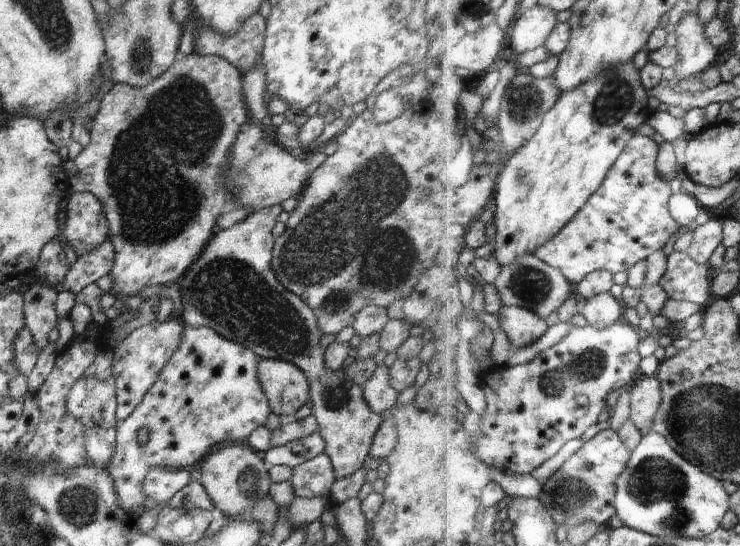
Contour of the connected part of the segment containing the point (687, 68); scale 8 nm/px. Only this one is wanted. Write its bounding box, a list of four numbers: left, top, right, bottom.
[675,13,718,81]

